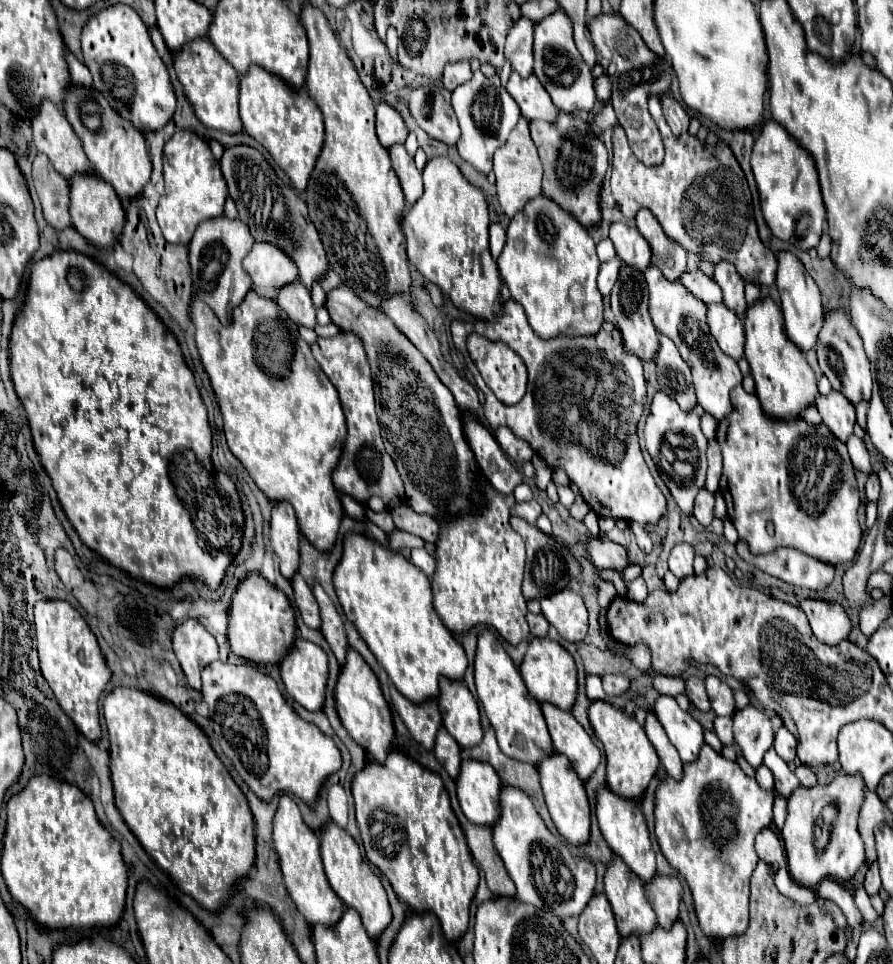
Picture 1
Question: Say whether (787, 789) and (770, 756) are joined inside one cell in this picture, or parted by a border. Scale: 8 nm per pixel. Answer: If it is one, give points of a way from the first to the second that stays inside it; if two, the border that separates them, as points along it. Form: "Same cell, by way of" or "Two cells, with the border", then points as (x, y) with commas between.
Same cell, by way of (782, 773)

